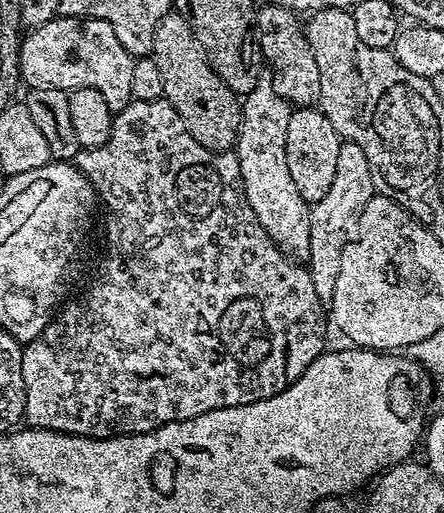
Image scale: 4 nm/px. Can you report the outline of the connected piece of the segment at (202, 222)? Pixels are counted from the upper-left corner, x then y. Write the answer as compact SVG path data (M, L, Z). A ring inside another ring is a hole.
M158 98L152 102L133 100L125 109L118 111L112 117L107 143L95 150L86 151L82 158L83 173L95 187L96 195L101 199L102 205L103 202L107 205L107 242L111 245L111 251L108 252L107 263L103 266L103 279L96 286L89 287L80 298L73 299L67 307L64 305L52 318L51 323L33 341L23 346L21 376L25 380L25 418L32 427L56 430L58 434L73 434L76 438L117 438L120 434L147 434L150 430L170 422L189 420L193 416L201 416L210 410L240 406L273 396L287 387L289 382L295 382L301 376L301 372L305 372L305 368L319 354L324 353L323 322L319 319L321 303L317 292L313 289L311 273L306 265L281 253L275 247L275 242L265 232L265 228L261 228L261 224L255 221L253 212L243 199L243 183L239 180L239 159L234 153L201 148L201 144L197 144L197 140L189 136L181 116L177 116L177 112L166 100ZM237 294L251 294L261 300L265 320L273 336L275 348L271 350L271 354L267 356L265 364L261 366L257 374L253 374L251 368L247 370L239 370L239 368L243 368L241 364L251 366L251 364L257 364L259 360L255 362L239 360L223 340L223 326L247 326L247 324L225 322L225 316L229 310L239 310L237 306L225 306L229 304L229 298ZM283 348L285 348L285 364L275 362L275 356L277 356L275 350L279 350L281 354Z

